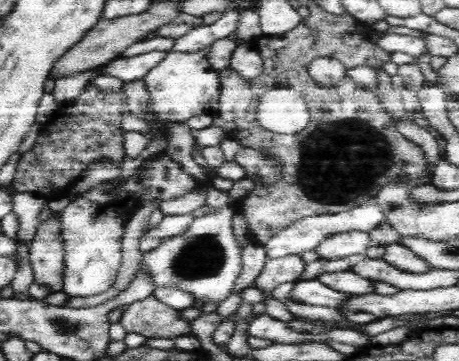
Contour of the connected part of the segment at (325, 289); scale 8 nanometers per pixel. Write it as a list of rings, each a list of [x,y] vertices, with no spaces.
[[[318,279],[298,280],[287,298],[297,302],[309,302],[309,304],[322,305],[326,308],[339,307],[343,301],[353,298],[353,294],[343,294],[333,288],[323,285]]]

